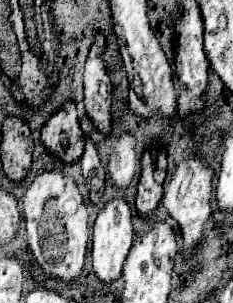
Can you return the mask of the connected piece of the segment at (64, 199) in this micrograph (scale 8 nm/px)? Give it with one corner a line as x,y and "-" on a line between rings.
56,161
52,169
36,173
32,183
24,193
24,221
28,233
28,245
48,277
62,279
62,283
72,283
80,277
86,245
90,237
88,211
80,195
78,185
64,171
64,161

